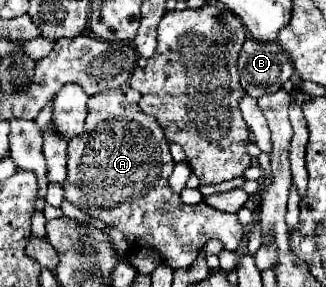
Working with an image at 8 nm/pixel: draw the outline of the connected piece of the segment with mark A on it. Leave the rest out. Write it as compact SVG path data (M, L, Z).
M104 89L98 95L88 99L88 117L86 131L80 137L74 137L68 143L68 179L64 183L64 197L78 205L84 213L94 219L102 219L108 227L120 229L130 247L134 249L156 249L166 265L172 269L190 267L198 257L198 251L206 241L218 239L224 243L224 249L236 251L242 237L244 227L240 225L236 215L216 211L204 203L200 205L184 205L180 195L168 187L168 177L172 175L174 161L170 155L170 147L164 141L164 133L158 121L138 107L138 103L128 103L122 89Z

